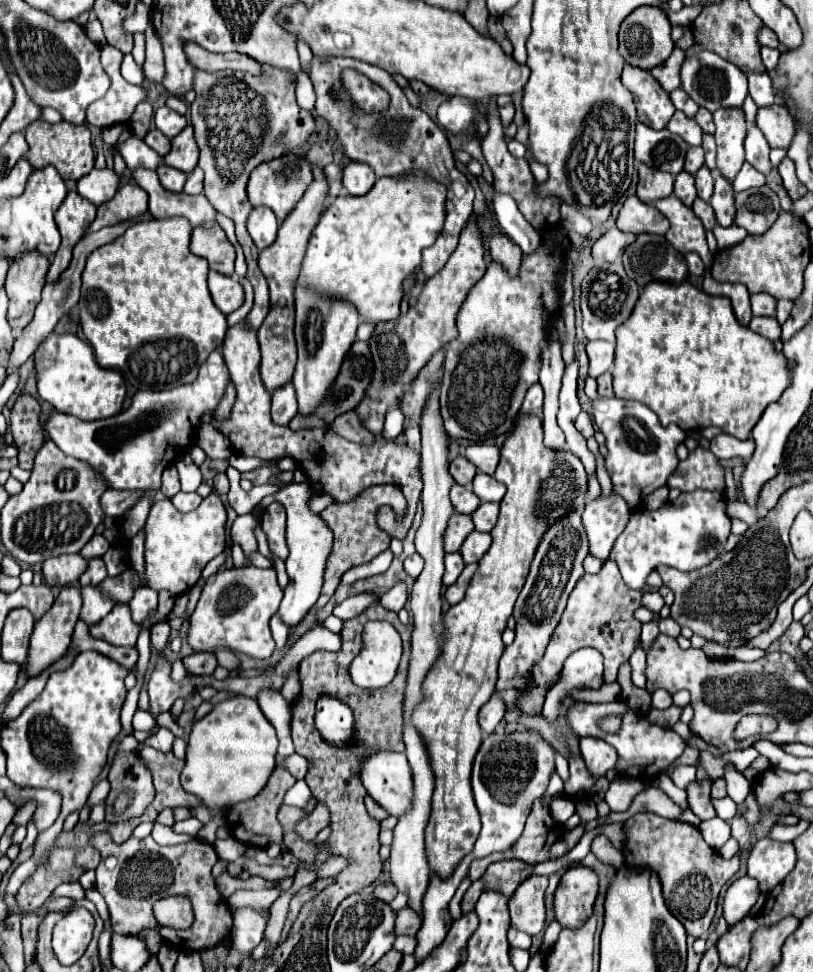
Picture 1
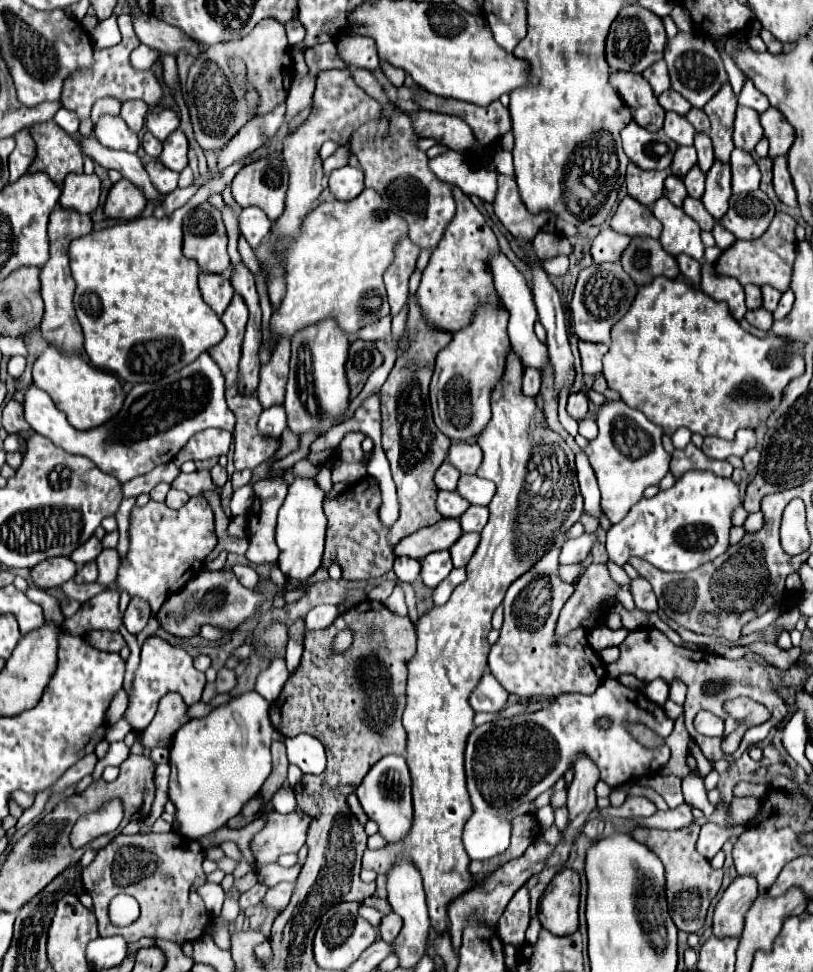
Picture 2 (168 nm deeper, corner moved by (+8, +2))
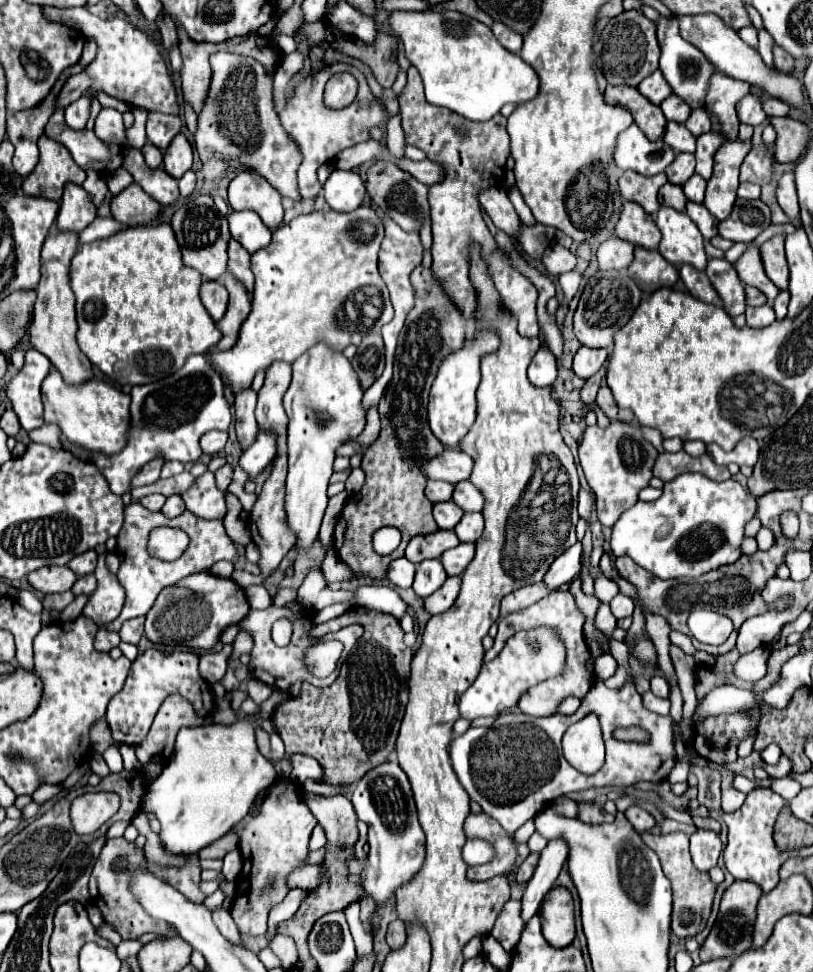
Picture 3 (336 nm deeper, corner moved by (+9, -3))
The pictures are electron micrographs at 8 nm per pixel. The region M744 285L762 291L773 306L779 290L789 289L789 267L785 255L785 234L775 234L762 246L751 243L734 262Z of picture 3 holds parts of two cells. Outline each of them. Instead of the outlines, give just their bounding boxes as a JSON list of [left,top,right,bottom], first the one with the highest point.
[[760,234,789,290],[734,243,779,306]]

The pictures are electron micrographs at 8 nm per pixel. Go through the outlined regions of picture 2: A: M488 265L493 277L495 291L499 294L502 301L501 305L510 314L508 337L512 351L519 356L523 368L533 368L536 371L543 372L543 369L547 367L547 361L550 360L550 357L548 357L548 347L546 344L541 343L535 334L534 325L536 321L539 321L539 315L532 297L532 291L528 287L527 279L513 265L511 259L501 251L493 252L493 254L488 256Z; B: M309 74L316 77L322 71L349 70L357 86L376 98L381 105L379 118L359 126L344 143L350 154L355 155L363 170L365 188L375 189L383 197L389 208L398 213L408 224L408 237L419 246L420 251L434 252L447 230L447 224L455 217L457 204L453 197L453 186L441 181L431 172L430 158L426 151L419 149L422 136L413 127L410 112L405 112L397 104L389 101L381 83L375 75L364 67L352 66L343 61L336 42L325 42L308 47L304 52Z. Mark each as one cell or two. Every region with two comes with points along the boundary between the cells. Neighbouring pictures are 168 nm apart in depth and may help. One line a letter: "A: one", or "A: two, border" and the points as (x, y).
A: one
B: one

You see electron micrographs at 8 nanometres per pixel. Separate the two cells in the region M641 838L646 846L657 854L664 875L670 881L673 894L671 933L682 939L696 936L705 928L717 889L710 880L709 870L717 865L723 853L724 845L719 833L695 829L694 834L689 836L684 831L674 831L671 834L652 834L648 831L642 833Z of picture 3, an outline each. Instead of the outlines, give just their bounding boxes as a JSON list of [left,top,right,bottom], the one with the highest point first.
[[689,829,723,873],[641,831,717,939]]

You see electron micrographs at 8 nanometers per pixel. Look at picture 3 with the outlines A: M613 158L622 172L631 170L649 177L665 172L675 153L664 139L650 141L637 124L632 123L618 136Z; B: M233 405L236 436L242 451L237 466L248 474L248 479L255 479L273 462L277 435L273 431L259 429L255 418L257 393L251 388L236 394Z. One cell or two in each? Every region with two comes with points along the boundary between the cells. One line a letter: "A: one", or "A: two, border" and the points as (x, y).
A: one
B: two, border (259, 429), (253, 443), (242, 451)

